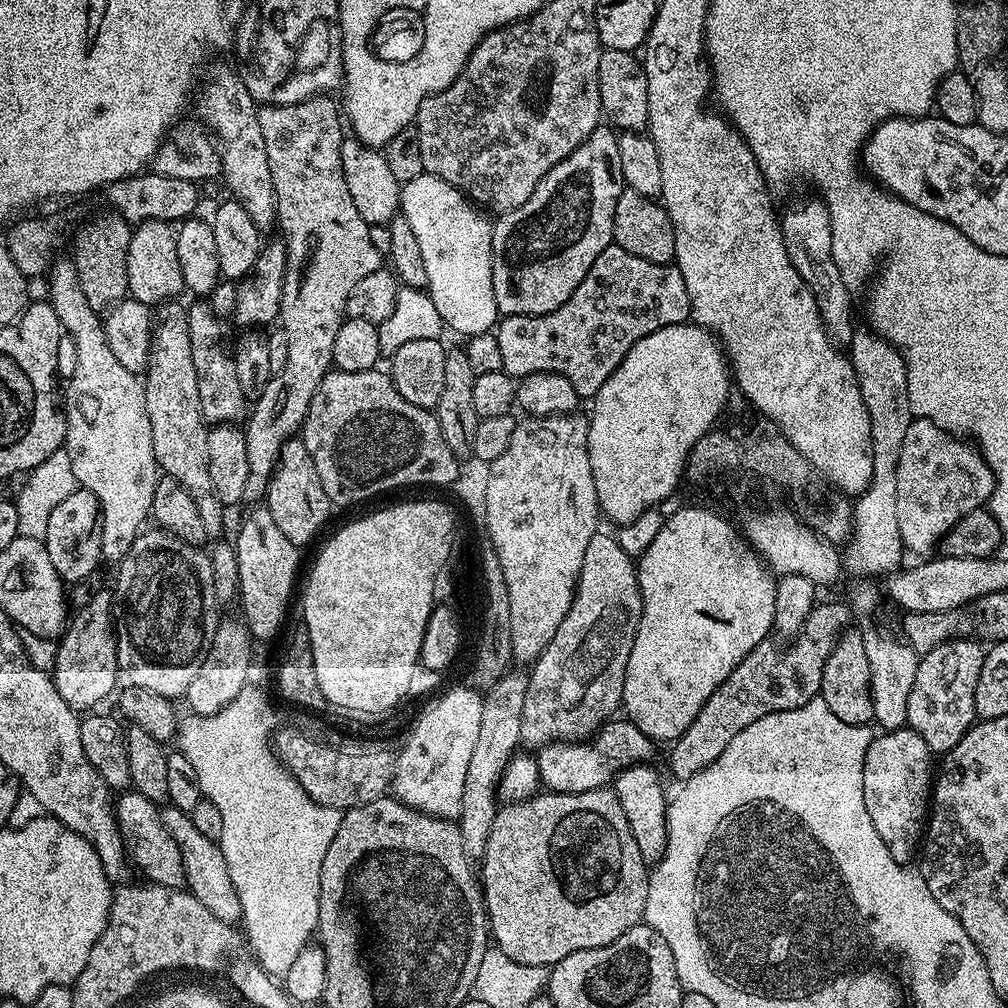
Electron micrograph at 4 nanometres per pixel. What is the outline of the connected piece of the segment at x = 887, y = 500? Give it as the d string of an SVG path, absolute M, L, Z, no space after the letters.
M853 331L850 363L870 419L874 474L870 478L870 486L855 497L852 535L843 549L842 564L856 576L884 578L897 571L901 567L900 559L906 556L902 534L898 534L898 454L902 454L906 429L914 417L909 410L909 392L906 390L906 362L900 351L882 337L864 332Z

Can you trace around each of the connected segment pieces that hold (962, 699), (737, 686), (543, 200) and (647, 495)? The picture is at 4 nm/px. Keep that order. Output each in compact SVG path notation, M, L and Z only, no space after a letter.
M975 639L947 640L920 656L918 674L914 674L914 686L910 689L910 703L906 705L907 727L916 731L933 754L943 754L958 746L958 742L962 742L964 735L977 723L974 690L978 690L978 674L982 674L985 653L985 649L979 646Z
M820 602L813 607L789 648L779 648L772 638L754 646L754 650L750 650L734 670L730 670L730 678L726 678L726 682L706 698L702 710L698 710L698 718L694 718L694 722L690 722L671 745L668 768L677 776L677 781L689 780L706 770L706 766L716 761L722 750L734 742L734 737L742 734L746 726L758 722L758 718L782 710L798 710L798 706L806 706L806 702L817 699L822 686L822 670L826 670L826 658L830 658L842 629L847 625L844 623L848 616L850 608L847 603Z
M611 127L595 128L554 170L550 170L534 186L534 194L514 210L503 213L492 226L492 277L497 313L506 316L541 316L558 310L578 290L578 282L586 278L586 270L594 266L594 258L613 243L614 206L626 190L622 178L622 161L618 155L618 135Z
M694 323L659 328L630 346L626 358L602 382L602 390L591 401L588 421L590 470L594 474L600 511L613 520L613 525L634 522L680 488L680 475L686 472L693 446L717 427L716 419L727 406L728 391L733 388L728 357L720 341L708 329Z

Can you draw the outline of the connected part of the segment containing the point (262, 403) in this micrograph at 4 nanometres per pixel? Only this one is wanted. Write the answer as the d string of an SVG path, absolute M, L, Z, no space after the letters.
M328 94L311 96L309 100L303 100L297 104L265 104L258 111L258 126L262 130L262 138L266 141L266 162L270 162L270 174L272 175L274 190L276 191L276 218L278 228L279 231L282 230L288 235L288 240L286 239L288 257L286 258L286 274L284 275L284 285L282 286L279 323L286 330L286 338L290 347L288 348L286 357L286 366L282 366L282 370L272 376L267 386L255 398L252 404L254 406L252 408L251 405L250 411L246 416L244 437L246 438L246 455L250 461L250 478L246 478L246 494L244 495L244 500L248 502L251 500L256 500L252 502L260 502L265 499L268 484L272 480L272 472L280 460L282 446L301 431L306 414L310 410L310 398L314 398L314 390L318 390L318 382L322 382L324 375L333 367L334 338L337 336L338 330L346 318L350 290L354 290L354 286L358 286L358 282L362 282L362 278L366 278L366 274L374 274L374 270L382 267L382 254L375 248L374 242L370 242L370 225L364 221L362 214L358 214L358 210L350 198L350 190L346 190L346 178L342 174L342 150L340 149L342 142L346 138L346 128L342 123L341 109L338 107L337 101L335 104L332 99L333 97Z

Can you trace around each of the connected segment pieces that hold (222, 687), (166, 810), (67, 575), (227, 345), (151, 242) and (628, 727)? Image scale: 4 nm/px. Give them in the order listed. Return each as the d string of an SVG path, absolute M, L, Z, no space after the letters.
M225 615L214 630L214 642L210 646L210 654L206 654L206 662L198 670L194 682L190 682L186 693L189 713L198 716L218 714L241 690L249 687L248 671L252 668L252 644L254 637L248 631L243 619Z
M161 807L160 817L170 838L174 838L174 842L180 846L187 891L191 892L194 898L198 898L198 902L202 902L202 906L206 906L210 914L222 918L222 922L235 925L241 919L240 899L234 890L234 882L230 882L226 858L222 854L219 843L206 838L206 834L202 834L202 830L194 826L191 815L183 808Z
M77 487L76 492L55 506L43 541L50 554L50 562L54 562L54 568L65 582L74 585L86 579L101 563L102 522L98 498L94 498L94 494L90 494L85 488Z
M192 302L187 305L188 325L190 326L190 346L194 358L194 374L198 374L198 398L200 399L200 415L209 425L231 424L240 422L246 416L246 397L239 386L235 370L234 333L228 329L229 321L225 317L214 314L207 302Z
M148 220L144 224L133 227L130 238L130 250L126 258L126 274L128 275L128 296L133 300L149 306L159 306L175 301L179 292L185 291L182 262L178 262L177 229L166 220Z
M613 718L600 727L599 732L584 742L546 744L535 753L540 781L550 792L578 794L611 785L619 772L636 764L649 763L653 758L654 741L642 734L627 718Z

